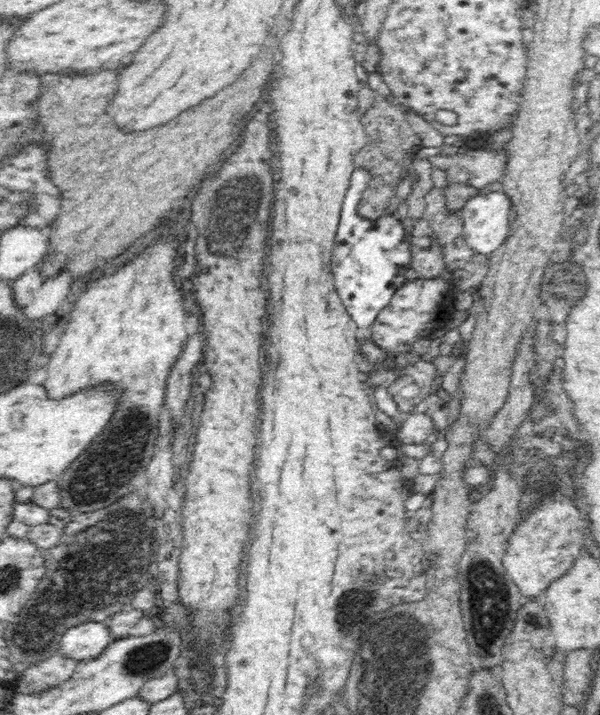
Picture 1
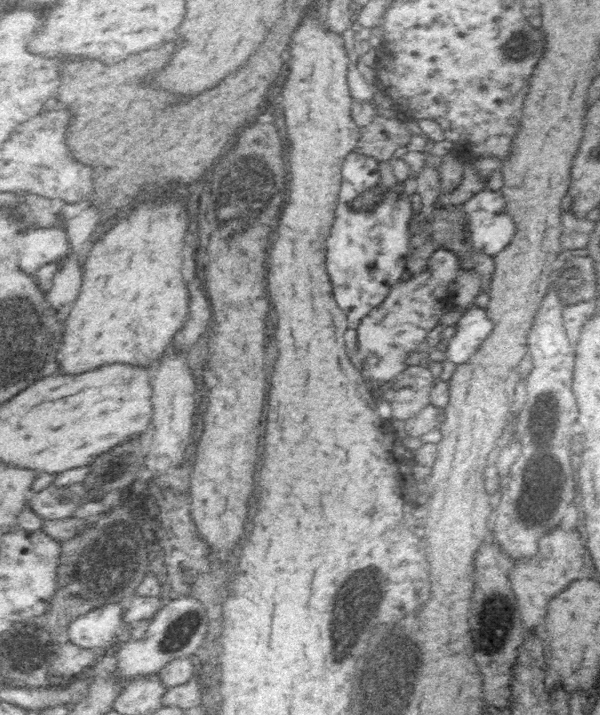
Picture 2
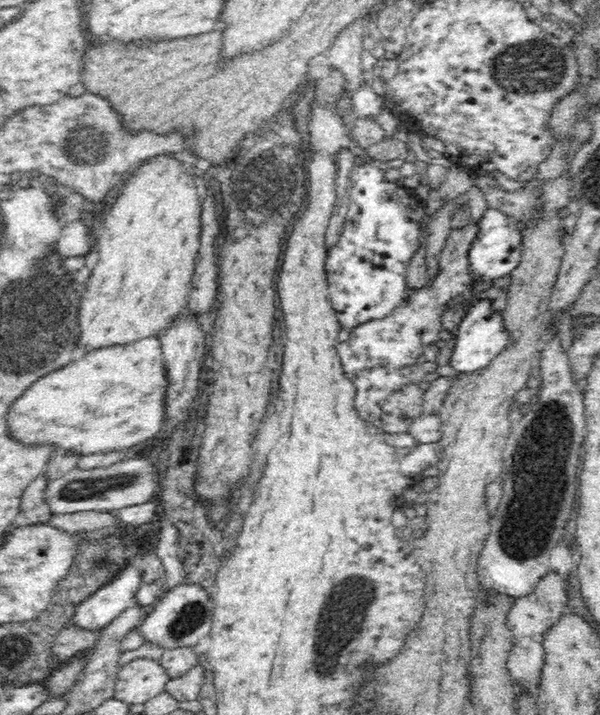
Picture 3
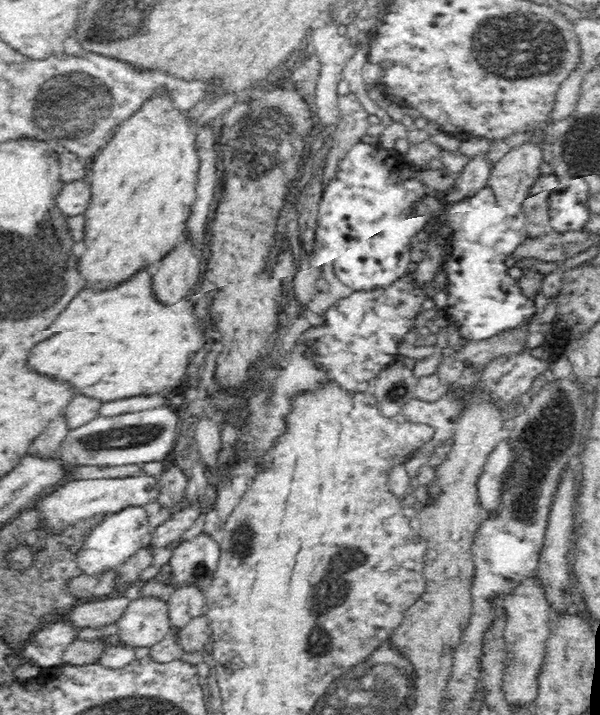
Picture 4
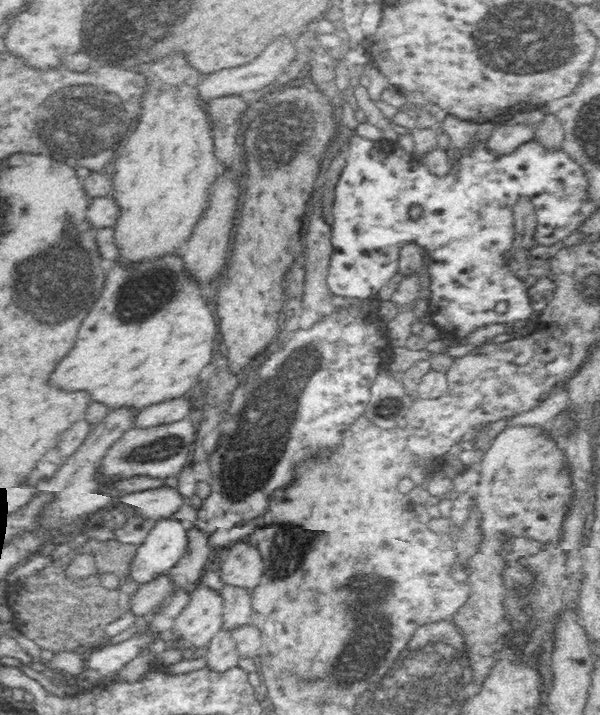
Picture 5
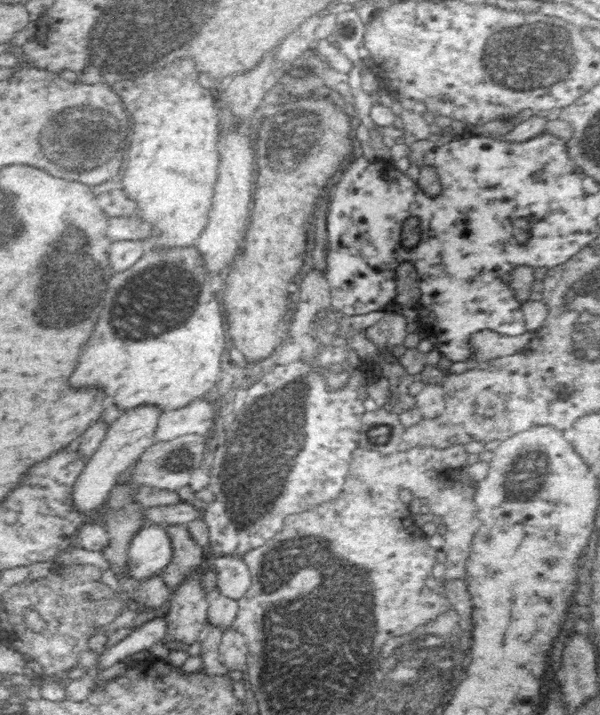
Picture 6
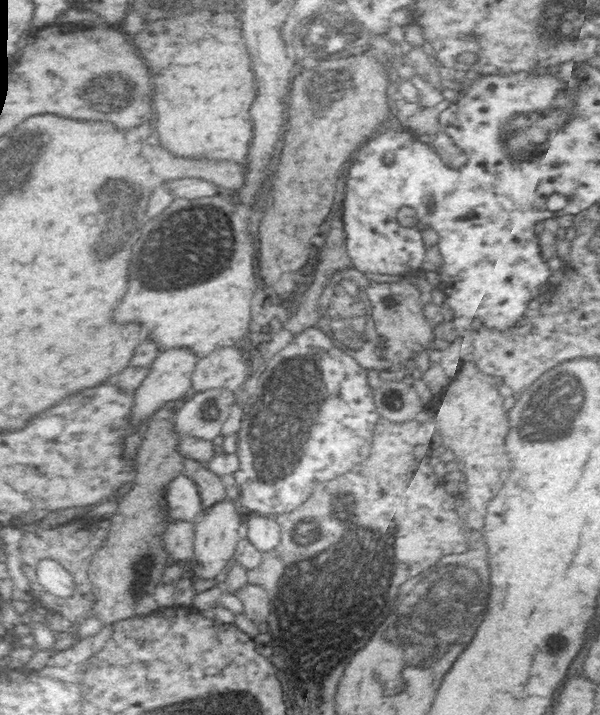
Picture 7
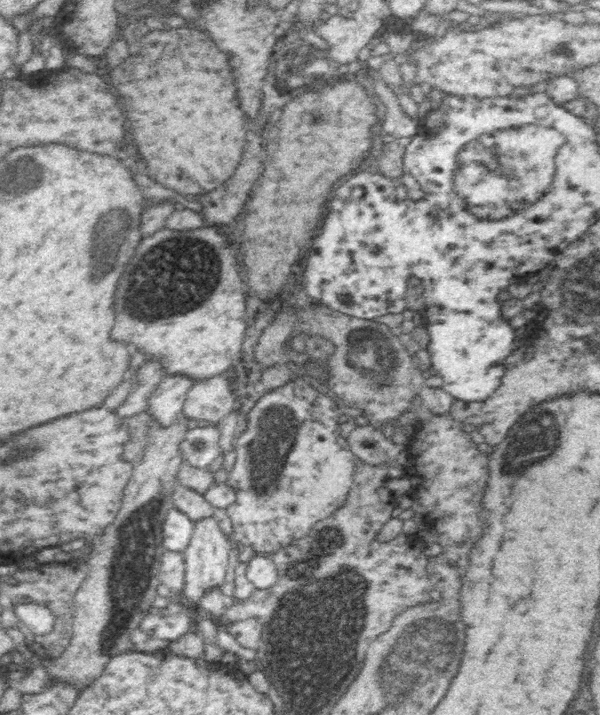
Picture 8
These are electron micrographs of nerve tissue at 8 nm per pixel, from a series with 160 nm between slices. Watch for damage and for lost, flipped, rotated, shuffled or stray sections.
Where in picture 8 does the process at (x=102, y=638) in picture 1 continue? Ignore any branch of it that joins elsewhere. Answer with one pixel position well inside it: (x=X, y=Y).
(x=178, y=529)

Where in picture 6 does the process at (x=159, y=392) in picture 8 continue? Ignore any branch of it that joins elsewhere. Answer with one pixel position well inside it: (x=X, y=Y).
(x=127, y=438)

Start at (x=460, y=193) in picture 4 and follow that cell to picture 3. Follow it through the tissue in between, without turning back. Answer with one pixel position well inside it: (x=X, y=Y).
(x=374, y=358)

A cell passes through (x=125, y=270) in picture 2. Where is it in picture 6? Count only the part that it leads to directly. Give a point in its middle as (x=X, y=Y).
(x=173, y=158)

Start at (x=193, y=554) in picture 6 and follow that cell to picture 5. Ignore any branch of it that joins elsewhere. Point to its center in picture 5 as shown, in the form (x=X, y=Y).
(x=189, y=572)

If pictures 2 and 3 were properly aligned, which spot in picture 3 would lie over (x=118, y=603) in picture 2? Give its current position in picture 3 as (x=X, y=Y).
(x=108, y=603)

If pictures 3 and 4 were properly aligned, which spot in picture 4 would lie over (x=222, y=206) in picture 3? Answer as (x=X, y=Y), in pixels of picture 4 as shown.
(x=205, y=173)

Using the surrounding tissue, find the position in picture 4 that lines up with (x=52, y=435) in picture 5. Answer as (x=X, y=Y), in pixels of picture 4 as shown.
(x=49, y=410)

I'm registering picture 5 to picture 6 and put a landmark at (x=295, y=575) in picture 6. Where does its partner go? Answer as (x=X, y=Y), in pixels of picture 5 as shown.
(x=317, y=558)

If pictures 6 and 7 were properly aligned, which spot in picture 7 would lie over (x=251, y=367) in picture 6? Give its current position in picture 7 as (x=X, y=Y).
(x=272, y=328)

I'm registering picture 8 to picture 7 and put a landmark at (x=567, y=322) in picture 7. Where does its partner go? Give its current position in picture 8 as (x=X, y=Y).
(x=539, y=376)

